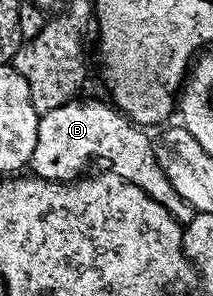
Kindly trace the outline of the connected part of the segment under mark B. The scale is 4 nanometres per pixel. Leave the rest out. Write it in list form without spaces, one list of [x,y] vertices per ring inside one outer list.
[[[67,100],[58,110],[50,110],[40,116],[38,138],[34,142],[31,171],[44,180],[67,182],[89,171],[91,160],[101,160],[114,174],[128,180],[134,186],[146,190],[150,198],[157,200],[175,220],[187,222],[196,217],[196,209],[174,190],[166,178],[162,166],[156,160],[154,140],[143,127],[137,126],[111,103],[100,100]]]

